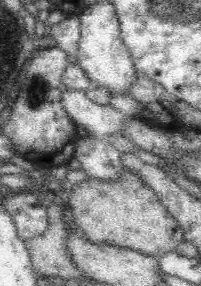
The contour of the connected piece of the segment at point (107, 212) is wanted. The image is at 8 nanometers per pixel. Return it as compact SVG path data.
M124 169L124 173L113 182L87 177L68 189L67 207L73 211L75 228L92 244L129 248L159 258L176 251L176 247L185 240L183 230L160 203L158 196L140 180L140 176L128 170Z

